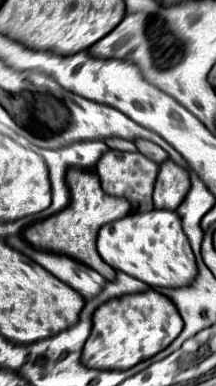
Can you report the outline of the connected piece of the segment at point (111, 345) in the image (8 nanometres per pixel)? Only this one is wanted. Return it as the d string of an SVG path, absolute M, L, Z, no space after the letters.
M145 290L137 294L125 294L113 300L107 300L93 312L93 328L91 336L85 342L81 362L87 368L101 370L127 370L141 360L155 356L165 350L183 330L183 320L175 308L175 304L155 292Z

